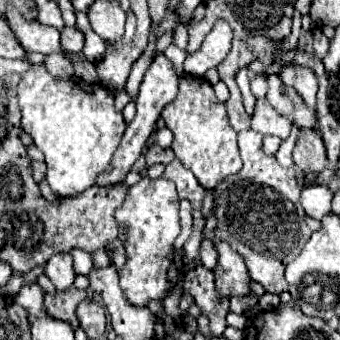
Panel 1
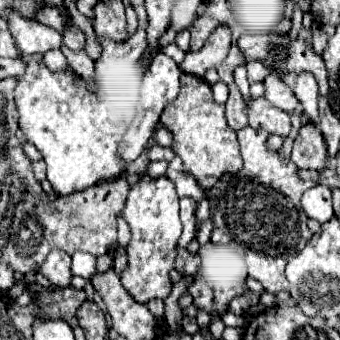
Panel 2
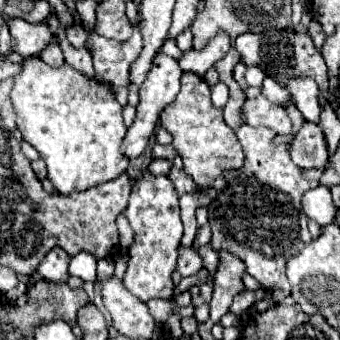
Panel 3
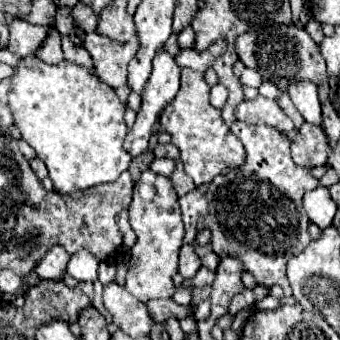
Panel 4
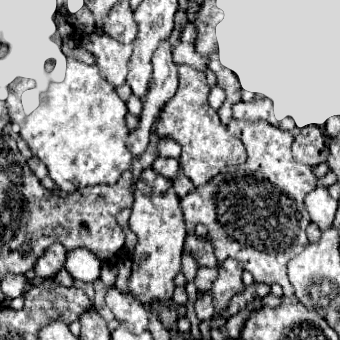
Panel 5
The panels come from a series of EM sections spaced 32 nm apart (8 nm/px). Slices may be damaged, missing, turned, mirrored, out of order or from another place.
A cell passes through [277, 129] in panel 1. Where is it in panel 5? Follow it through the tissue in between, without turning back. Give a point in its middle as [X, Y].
[260, 109]

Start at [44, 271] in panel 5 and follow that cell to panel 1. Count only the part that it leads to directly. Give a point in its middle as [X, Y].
[61, 269]

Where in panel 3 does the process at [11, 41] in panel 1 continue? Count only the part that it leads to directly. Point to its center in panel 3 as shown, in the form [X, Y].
[5, 49]

